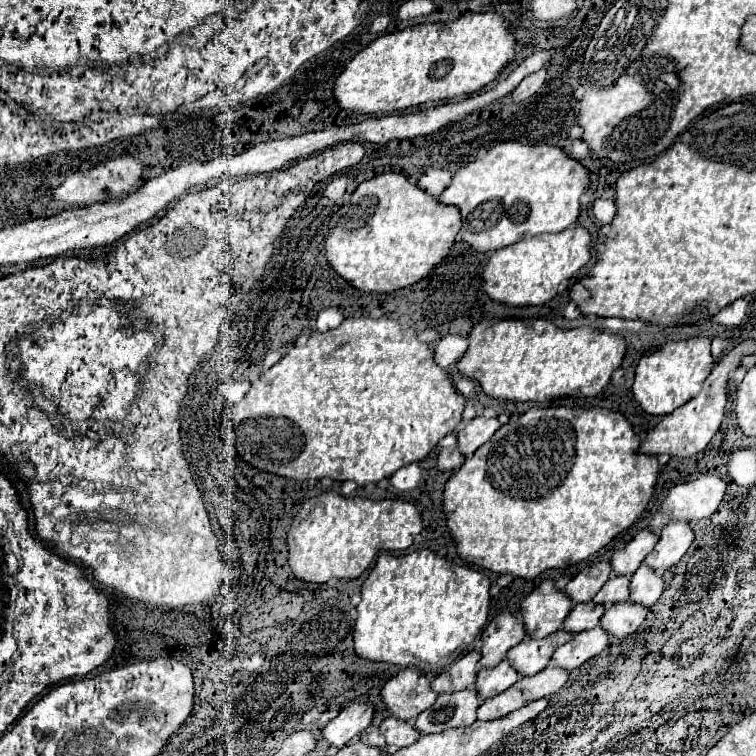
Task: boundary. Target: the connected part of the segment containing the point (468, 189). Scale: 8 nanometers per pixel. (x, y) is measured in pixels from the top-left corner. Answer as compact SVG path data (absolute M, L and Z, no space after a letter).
M502 142L488 150L484 158L470 162L460 168L452 184L440 194L440 202L454 204L462 212L462 230L460 236L466 244L476 248L478 252L490 252L518 242L528 234L544 234L544 232L562 232L572 226L580 214L580 196L590 184L590 170L574 160L558 146L548 144L520 144L520 142Z

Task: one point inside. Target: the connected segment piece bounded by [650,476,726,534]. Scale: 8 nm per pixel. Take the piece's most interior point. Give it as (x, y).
(698, 499)

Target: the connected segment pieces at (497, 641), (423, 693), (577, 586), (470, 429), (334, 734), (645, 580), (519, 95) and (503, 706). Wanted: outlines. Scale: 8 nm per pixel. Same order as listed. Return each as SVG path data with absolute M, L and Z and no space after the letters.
M510 612L498 614L482 632L482 658L478 662L478 670L498 666L504 660L506 652L512 646L520 644L522 638L524 638L522 622Z
M404 668L396 676L392 676L380 692L388 712L404 722L430 708L438 696L436 692L432 692L430 680L416 670L418 668Z
M598 562L586 570L582 570L578 576L574 576L568 584L566 584L566 594L570 596L570 600L574 604L582 604L582 602L590 602L594 598L594 594L604 586L604 582L610 578L610 562Z
M476 416L474 420L470 420L466 424L466 428L458 432L458 446L460 446L462 454L466 454L466 456L474 454L474 450L478 450L484 442L488 442L498 428L500 428L500 422L496 416L492 416L492 418Z
M352 702L340 710L340 714L326 724L322 730L322 738L326 744L334 748L346 746L354 736L364 732L374 716L374 706L372 704L360 704Z
M642 564L632 580L630 580L630 600L634 604L642 604L646 608L650 608L662 594L664 586L662 586L662 578L658 572L654 572L652 568L648 568L646 564Z
M544 68L538 70L538 72L534 72L534 74L530 74L530 76L526 76L518 84L518 88L512 92L512 100L514 102L524 102L526 98L530 98L532 94L538 92L538 88L544 84L544 80L546 80L546 70Z
M544 668L542 672L534 676L522 676L518 684L512 684L506 692L484 700L484 704L478 708L478 720L498 720L524 704L530 704L532 700L546 698L554 692L558 692L568 680L568 672L562 668Z

